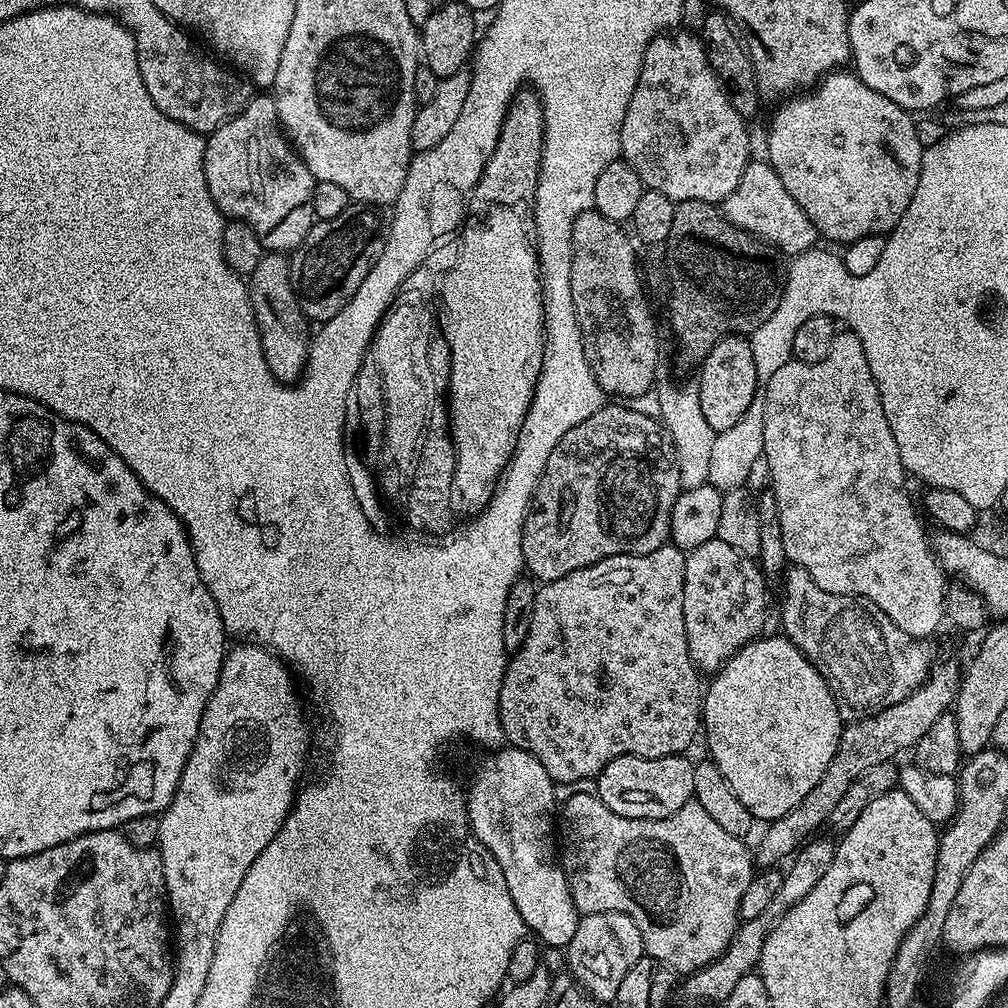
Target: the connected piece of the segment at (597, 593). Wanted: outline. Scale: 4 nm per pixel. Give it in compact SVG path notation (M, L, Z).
M669 542L663 548L654 550L650 554L642 554L641 556L611 556L597 564L591 564L588 568L582 570L574 570L570 574L566 574L557 580L549 580L541 583L536 590L536 601L534 602L534 614L530 618L530 634L526 634L526 642L517 650L511 653L508 665L504 668L504 677L502 678L502 690L500 691L500 730L503 739L507 741L513 748L521 748L526 750L534 758L538 758L538 762L542 762L542 766L546 770L546 774L557 785L560 784L576 784L579 780L591 781L599 776L601 770L610 762L614 762L614 758L622 758L623 756L641 756L642 758L662 758L663 756L679 756L687 753L688 747L696 740L696 732L702 728L702 684L700 688L701 673L698 671L694 661L690 658L688 647L686 646L686 618L682 618L682 586L686 582L686 562L687 555L682 548L676 547L675 544Z

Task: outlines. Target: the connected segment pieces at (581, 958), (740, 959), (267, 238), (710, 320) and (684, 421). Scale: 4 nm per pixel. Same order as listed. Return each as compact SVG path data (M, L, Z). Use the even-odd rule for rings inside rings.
M599 912L589 916L579 917L574 938L568 943L568 968L577 985L583 988L588 995L601 1002L615 1001L618 986L622 986L622 978L645 955L642 934L638 926L626 914L617 912Z
M820 834L809 839L791 857L790 863L787 865L789 868L785 867L783 869L782 886L778 890L778 894L774 894L774 902L770 902L770 906L766 906L766 911L758 914L758 918L741 923L736 930L736 937L730 942L727 952L723 952L715 962L707 964L705 968L701 968L698 972L691 973L685 979L688 981L684 984L684 992L690 999L723 1002L730 994L730 990L734 990L734 986L738 986L738 978L749 975L759 965L762 946L768 936L768 931L772 929L773 924L781 916L788 913L798 902L802 902L802 898L806 898L806 894L810 894L810 890L814 890L814 886L818 886L822 874L826 874L826 870L830 870L830 862L834 862L836 845L837 841L835 839L827 840L824 834Z
M253 95L246 107L240 109L235 116L230 116L221 128L211 132L204 145L204 169L210 198L214 198L218 210L225 217L249 224L267 251L291 253L312 229L312 191L316 180L290 143L280 123L276 101L271 95Z
M697 200L679 201L674 226L662 252L668 276L672 279L672 289L668 292L668 324L680 343L682 363L699 365L719 340L751 334L770 318L770 314L774 314L774 310L778 310L778 302L784 293L785 257L779 248L730 223L717 205Z
M692 378L684 384L662 384L657 387L658 414L675 446L681 489L694 489L707 483L711 449L717 433L709 426L702 413L700 383L697 379Z

